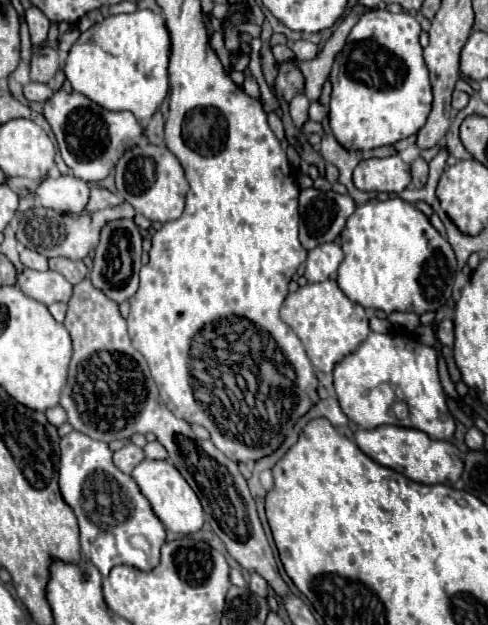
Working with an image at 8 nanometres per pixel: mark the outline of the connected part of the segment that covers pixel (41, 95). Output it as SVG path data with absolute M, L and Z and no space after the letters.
M30 82L24 86L24 96L26 100L34 100L34 102L46 102L54 92L46 86L46 84L40 84L40 82Z

